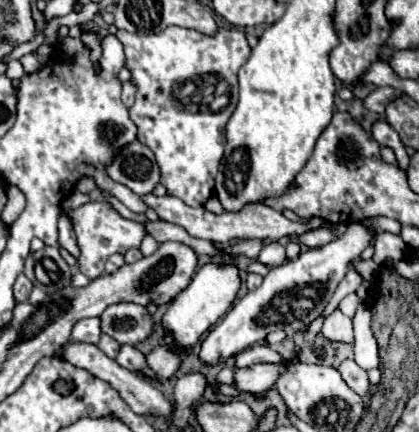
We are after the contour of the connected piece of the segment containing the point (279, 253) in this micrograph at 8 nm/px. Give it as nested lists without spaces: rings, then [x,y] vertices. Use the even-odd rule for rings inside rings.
[[[268,243],[264,245],[264,249],[260,251],[258,255],[258,261],[262,265],[268,265],[268,267],[278,267],[286,261],[286,255],[284,255],[284,247],[280,243]]]

